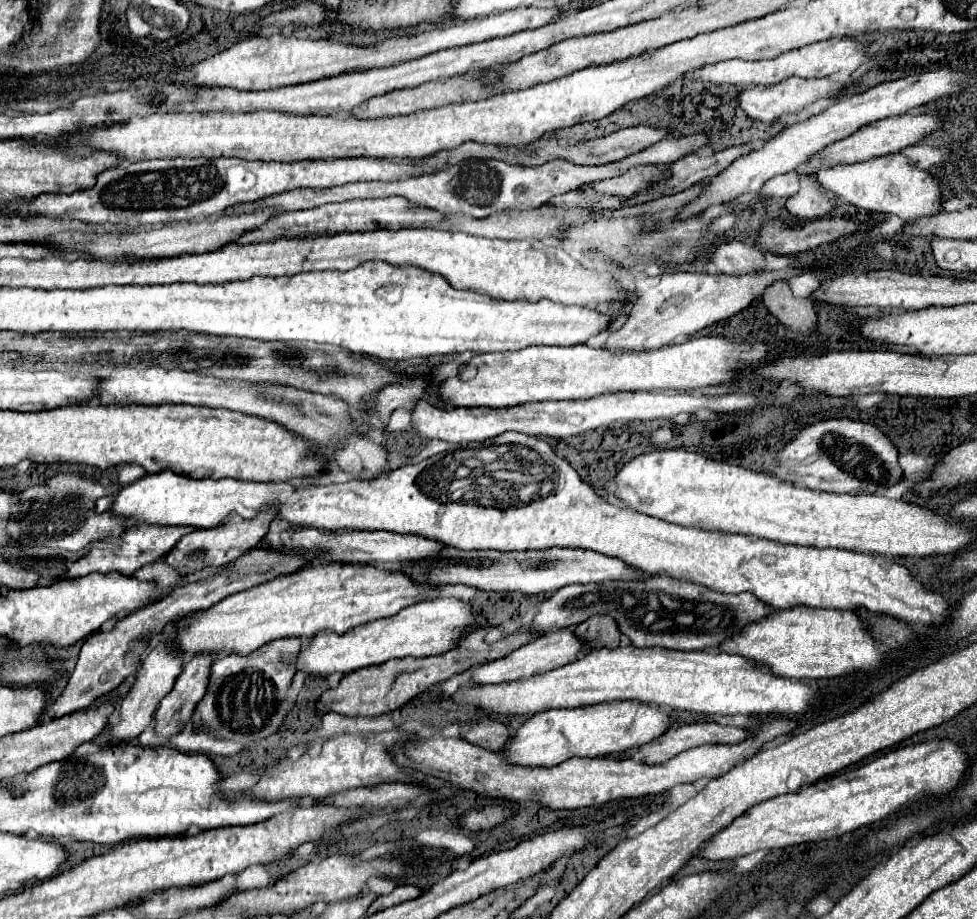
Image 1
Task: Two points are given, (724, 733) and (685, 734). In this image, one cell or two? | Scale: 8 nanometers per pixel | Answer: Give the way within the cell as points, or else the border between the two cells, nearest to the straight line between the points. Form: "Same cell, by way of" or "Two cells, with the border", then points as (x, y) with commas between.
Same cell, by way of (704, 729)

